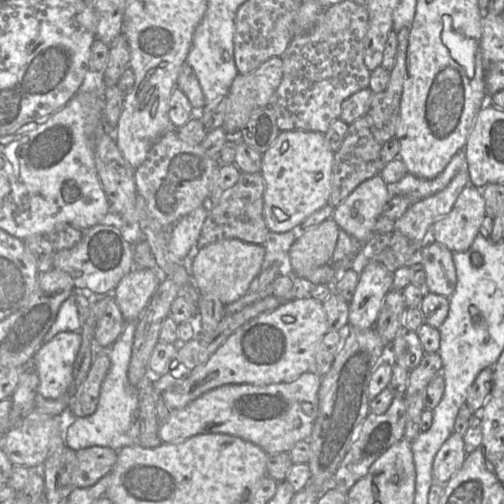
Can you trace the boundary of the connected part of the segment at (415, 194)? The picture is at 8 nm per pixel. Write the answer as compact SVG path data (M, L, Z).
M464 150L458 151L445 169L433 179L423 179L407 173L401 180L387 184L390 196L404 196L413 202L443 190L465 164Z

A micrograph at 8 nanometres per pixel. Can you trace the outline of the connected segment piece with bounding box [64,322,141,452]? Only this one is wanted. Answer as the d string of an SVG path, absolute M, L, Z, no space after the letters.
M127 322L120 336L109 346L107 357L110 360L110 368L101 384L95 412L86 417L75 417L67 413L69 421L64 425L64 442L75 452L92 446L108 447L118 451L123 447L140 443L140 424L136 421L137 390L128 379L135 329L136 322Z

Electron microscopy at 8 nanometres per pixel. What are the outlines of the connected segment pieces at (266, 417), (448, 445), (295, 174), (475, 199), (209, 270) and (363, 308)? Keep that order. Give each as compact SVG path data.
M306 372L289 383L270 385L227 384L212 389L181 409L170 410L170 417L158 430L163 443L178 444L197 434L224 433L240 437L268 454L289 452L294 445L310 437L318 415L318 391L321 376Z
M455 432L452 433L434 458L432 465L433 482L445 485L461 468L466 456L463 436Z
M281 130L271 146L262 154L261 175L265 180L264 221L270 232L297 232L301 223L329 202L334 154L324 133L311 130Z
M469 184L457 197L452 210L435 221L430 230L430 240L451 252L467 251L479 234L485 217L481 189Z
M225 239L199 249L191 264L191 275L201 295L215 295L223 305L240 299L250 291L264 262L263 245L246 243L239 239Z
M370 261L361 271L349 301L349 326L358 329L374 327L383 299L392 289L392 284L393 272L378 261Z

